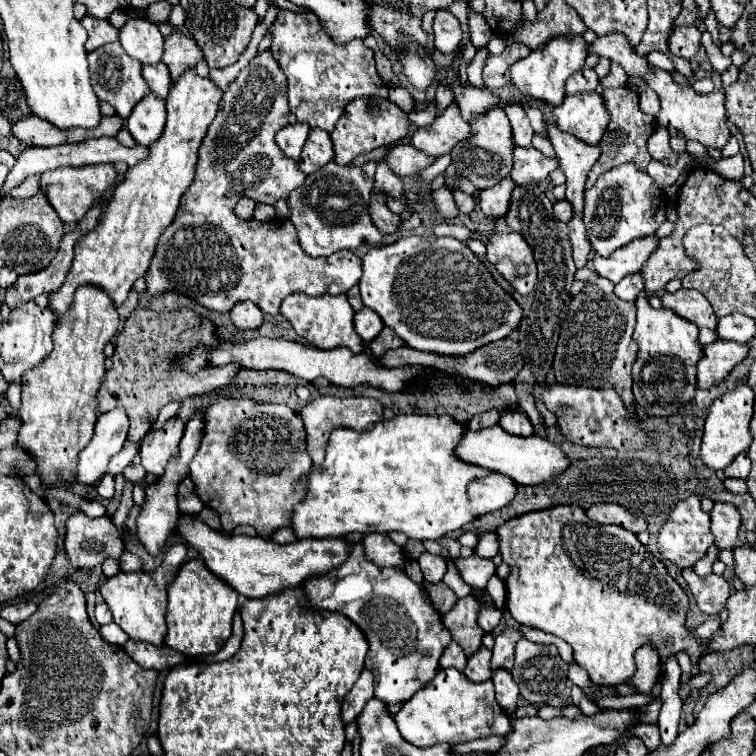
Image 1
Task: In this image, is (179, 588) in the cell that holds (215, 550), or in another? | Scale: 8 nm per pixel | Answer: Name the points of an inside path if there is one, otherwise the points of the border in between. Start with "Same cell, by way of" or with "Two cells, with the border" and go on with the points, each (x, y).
Two cells, with the border (200, 557), (204, 560), (204, 565), (215, 576), (225, 580), (230, 587), (233, 587), (242, 599)

